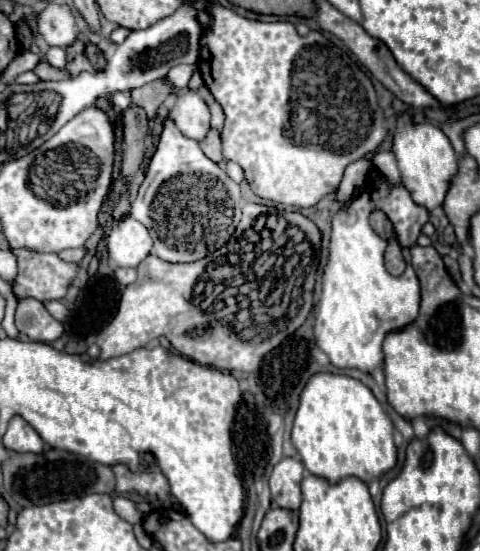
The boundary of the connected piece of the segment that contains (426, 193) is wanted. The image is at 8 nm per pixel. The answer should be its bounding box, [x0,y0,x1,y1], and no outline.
[393,114,457,210]

